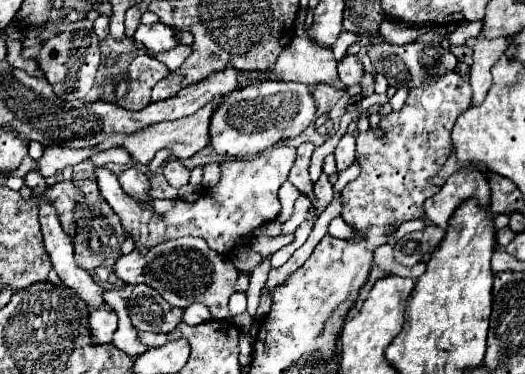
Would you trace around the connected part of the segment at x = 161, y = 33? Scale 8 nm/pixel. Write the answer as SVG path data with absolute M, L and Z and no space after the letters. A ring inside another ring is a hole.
M140 24L140 28L134 34L134 40L142 42L146 50L156 54L156 52L162 52L162 50L174 48L178 44L174 36L176 36L176 32L166 24L152 24L152 26Z

